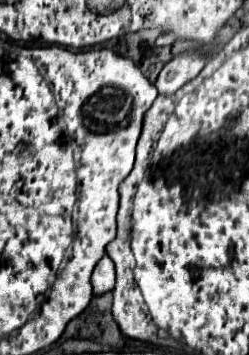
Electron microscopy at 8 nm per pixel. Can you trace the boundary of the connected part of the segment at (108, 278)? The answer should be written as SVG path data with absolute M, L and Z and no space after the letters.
M104 256L92 272L92 292L94 296L100 296L110 292L112 288L114 288L114 264L108 260L108 256Z

